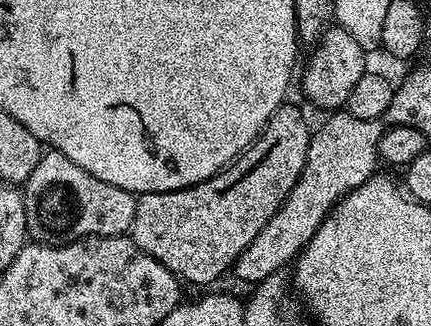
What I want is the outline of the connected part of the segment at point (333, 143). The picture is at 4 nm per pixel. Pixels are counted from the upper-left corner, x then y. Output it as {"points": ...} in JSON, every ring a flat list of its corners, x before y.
{"points":[[332,112,325,118,328,119,320,127,315,127,306,152,306,164,294,188,278,212,270,216,266,228,262,228,262,232,258,232,258,236,254,236,254,240,250,240,238,256,234,274,242,281,264,284,271,274,278,273,287,262,289,265,340,199,377,173,378,140,382,140,385,123,380,120,358,120,347,112]]}

